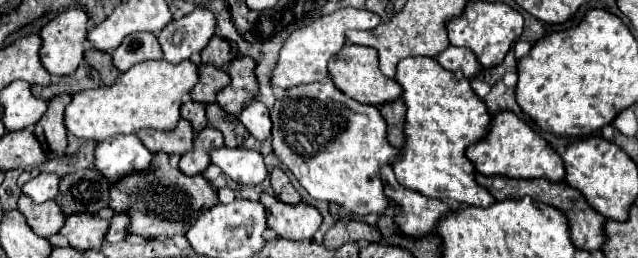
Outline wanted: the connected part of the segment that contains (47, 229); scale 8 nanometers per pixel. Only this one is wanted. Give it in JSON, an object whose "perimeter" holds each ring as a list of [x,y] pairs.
{"perimeter":[[[22,195],[18,199],[18,211],[26,217],[30,229],[40,237],[56,235],[64,225],[64,213],[54,201],[34,203],[30,197]]]}

